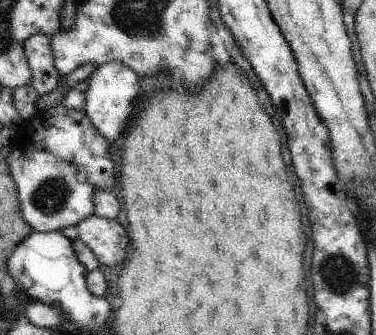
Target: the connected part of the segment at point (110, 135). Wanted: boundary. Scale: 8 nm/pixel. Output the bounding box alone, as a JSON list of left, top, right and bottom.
[84,62,141,141]

